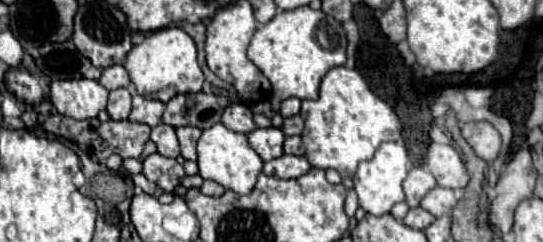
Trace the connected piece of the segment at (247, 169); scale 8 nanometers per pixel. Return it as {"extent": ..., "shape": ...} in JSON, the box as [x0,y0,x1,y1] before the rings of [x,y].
{"extent":[198,124,262,194],"shape":[[[214,124],[206,128],[198,140],[198,166],[200,176],[206,180],[214,180],[228,190],[238,194],[252,192],[258,174],[262,172],[262,158],[250,148],[246,134],[238,134],[228,130],[224,124]]]}

